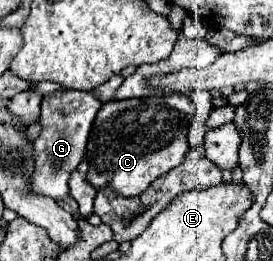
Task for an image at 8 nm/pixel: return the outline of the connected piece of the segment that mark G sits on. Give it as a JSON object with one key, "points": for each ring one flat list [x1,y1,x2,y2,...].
{"points":[[66,91,66,93,52,93,42,97,42,133,34,141,34,157,36,167,34,175,30,179,30,189,34,193,52,197,54,201,64,199,68,195,68,177,78,167,86,153,86,141,90,135,92,121,102,107,98,99,94,99,92,93,86,91]]}

